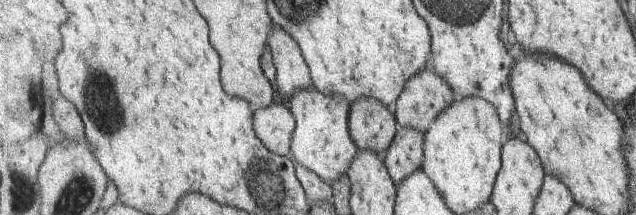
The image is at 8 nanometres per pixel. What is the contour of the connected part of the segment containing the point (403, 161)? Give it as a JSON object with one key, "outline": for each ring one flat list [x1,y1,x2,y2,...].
{"outline":[[399,128,399,134,383,156,397,186,423,168,425,140,425,134,416,128]]}

